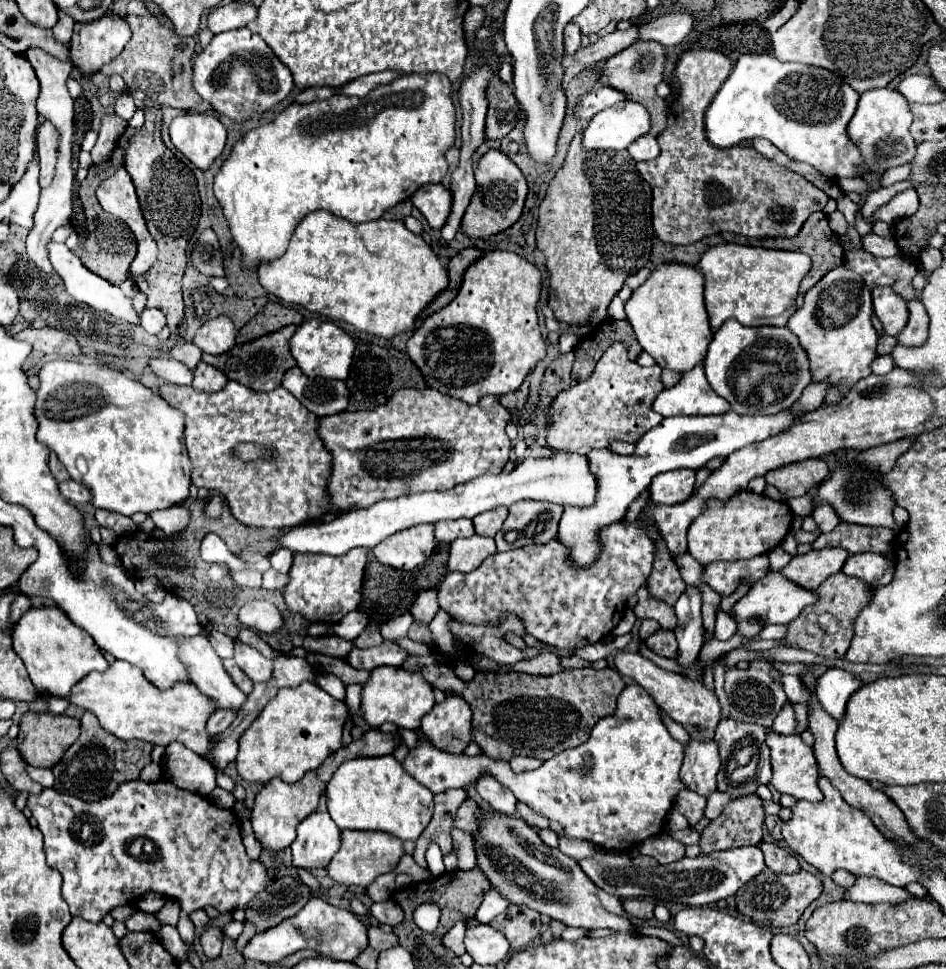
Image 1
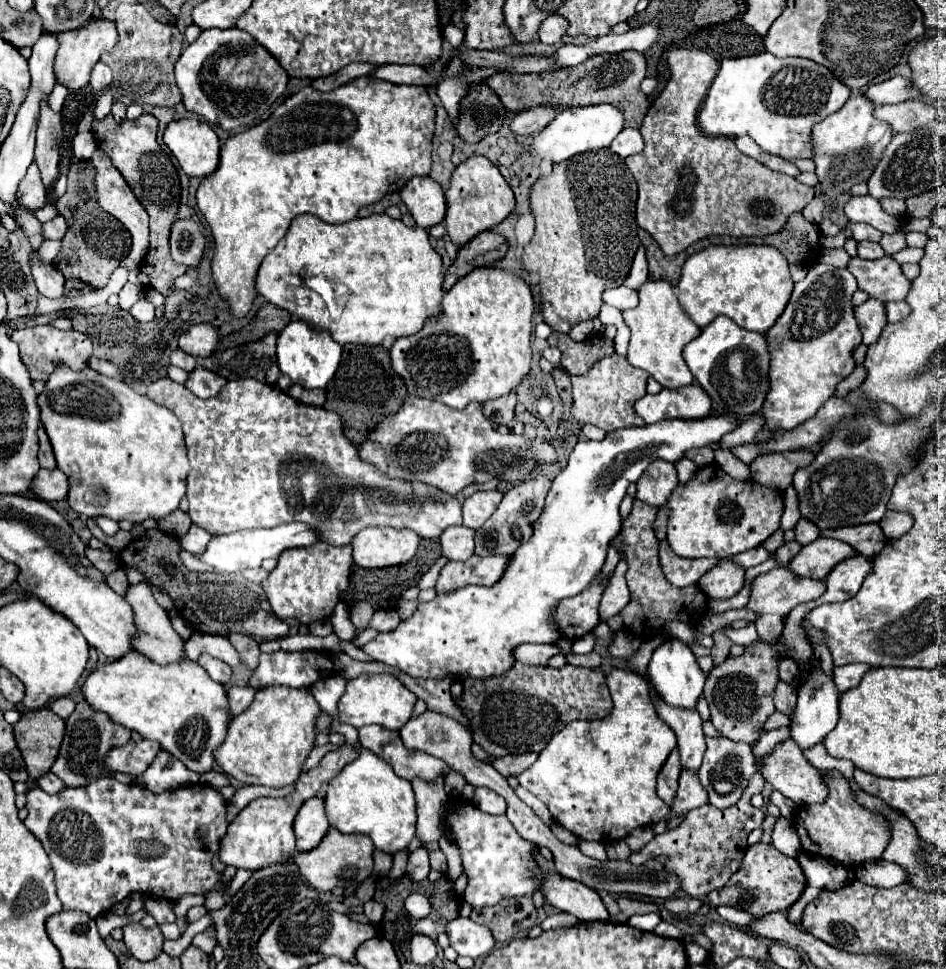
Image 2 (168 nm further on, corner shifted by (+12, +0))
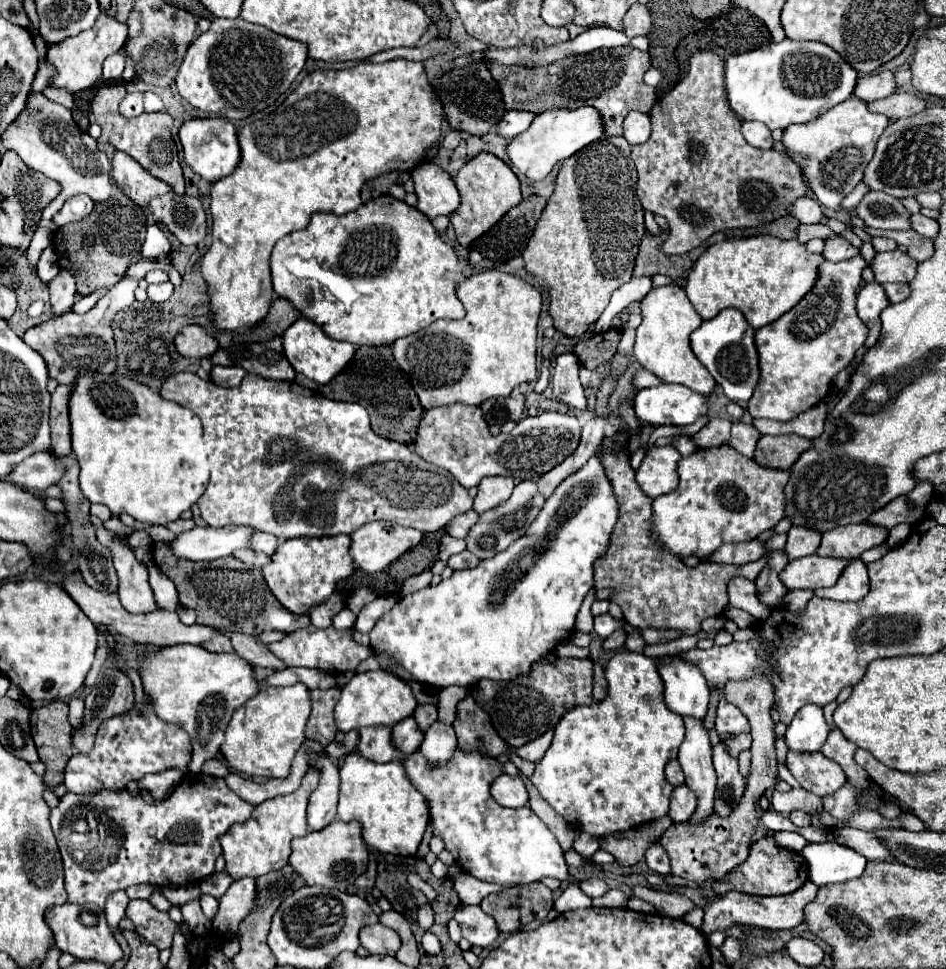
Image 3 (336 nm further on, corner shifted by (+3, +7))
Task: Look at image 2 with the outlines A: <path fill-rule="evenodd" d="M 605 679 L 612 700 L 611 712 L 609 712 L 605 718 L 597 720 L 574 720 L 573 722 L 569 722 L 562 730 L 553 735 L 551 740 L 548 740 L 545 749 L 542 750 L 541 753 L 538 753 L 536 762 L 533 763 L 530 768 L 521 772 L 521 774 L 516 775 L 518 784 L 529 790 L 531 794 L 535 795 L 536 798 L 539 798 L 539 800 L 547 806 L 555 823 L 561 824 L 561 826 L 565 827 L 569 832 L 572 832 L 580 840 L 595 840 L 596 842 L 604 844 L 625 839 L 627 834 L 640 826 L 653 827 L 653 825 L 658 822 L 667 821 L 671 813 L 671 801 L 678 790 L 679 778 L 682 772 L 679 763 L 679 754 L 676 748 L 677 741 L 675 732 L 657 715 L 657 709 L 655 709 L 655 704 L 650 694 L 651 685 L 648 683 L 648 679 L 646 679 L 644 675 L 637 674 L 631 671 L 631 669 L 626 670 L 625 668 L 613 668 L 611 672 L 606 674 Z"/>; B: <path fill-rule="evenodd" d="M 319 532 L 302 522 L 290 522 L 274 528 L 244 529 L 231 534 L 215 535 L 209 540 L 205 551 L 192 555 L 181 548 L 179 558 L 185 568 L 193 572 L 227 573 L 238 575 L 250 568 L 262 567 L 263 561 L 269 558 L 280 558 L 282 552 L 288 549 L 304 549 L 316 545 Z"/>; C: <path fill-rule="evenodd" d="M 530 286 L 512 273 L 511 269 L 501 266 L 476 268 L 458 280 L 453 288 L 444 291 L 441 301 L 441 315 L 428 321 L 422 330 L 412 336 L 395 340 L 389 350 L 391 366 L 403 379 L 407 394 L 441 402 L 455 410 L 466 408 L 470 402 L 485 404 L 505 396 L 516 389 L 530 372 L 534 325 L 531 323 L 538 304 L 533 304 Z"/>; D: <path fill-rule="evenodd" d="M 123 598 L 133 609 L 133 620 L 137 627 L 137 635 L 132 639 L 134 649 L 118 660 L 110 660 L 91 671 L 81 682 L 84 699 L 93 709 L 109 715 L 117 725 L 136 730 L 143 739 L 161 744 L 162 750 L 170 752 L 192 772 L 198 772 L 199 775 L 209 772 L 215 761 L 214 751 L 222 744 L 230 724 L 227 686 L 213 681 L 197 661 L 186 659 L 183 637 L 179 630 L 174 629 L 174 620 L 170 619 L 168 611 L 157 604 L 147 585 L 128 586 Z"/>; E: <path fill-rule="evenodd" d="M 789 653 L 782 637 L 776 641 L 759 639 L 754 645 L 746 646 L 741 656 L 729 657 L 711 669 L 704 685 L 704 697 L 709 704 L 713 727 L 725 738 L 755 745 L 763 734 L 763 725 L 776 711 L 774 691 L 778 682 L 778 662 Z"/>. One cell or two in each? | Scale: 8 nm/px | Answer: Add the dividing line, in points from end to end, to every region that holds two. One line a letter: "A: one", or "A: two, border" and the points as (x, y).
A: two, border (675, 746), (669, 752), (657, 772), (655, 781), (655, 792), (669, 805)
B: two, border (194, 555), (201, 561), (208, 563), (215, 571)
C: one
D: two, border (133, 649), (137, 649), (158, 664), (168, 664), (171, 661), (185, 659)
E: one

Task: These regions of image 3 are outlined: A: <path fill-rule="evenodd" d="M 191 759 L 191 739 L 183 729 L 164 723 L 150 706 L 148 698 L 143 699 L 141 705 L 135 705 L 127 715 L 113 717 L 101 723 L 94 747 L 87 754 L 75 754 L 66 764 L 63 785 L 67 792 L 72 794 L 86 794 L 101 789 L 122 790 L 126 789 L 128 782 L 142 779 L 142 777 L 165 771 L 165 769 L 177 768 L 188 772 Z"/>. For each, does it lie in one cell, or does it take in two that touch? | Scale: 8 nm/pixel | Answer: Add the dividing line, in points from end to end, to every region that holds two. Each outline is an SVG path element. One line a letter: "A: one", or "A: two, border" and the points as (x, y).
A: one

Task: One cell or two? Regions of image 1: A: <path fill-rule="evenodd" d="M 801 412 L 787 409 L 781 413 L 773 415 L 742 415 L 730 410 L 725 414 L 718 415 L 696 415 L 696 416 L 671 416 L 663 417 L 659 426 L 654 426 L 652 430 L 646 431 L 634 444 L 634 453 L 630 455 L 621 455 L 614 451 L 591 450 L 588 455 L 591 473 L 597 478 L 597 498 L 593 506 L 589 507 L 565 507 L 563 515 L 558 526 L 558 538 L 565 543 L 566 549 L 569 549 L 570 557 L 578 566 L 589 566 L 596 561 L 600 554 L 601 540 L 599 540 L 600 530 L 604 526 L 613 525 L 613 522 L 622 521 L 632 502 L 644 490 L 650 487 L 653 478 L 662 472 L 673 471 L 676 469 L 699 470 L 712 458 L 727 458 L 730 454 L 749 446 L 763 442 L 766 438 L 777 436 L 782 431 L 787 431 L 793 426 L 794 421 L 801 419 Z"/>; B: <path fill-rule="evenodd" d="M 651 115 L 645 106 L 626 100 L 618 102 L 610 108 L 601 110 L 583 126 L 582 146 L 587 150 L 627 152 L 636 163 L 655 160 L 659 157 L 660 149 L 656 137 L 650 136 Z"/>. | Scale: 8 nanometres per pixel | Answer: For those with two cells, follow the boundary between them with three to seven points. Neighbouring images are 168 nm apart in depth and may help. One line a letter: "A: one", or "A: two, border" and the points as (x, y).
A: one
B: two, border (648, 134), (637, 137), (626, 148), (627, 151)

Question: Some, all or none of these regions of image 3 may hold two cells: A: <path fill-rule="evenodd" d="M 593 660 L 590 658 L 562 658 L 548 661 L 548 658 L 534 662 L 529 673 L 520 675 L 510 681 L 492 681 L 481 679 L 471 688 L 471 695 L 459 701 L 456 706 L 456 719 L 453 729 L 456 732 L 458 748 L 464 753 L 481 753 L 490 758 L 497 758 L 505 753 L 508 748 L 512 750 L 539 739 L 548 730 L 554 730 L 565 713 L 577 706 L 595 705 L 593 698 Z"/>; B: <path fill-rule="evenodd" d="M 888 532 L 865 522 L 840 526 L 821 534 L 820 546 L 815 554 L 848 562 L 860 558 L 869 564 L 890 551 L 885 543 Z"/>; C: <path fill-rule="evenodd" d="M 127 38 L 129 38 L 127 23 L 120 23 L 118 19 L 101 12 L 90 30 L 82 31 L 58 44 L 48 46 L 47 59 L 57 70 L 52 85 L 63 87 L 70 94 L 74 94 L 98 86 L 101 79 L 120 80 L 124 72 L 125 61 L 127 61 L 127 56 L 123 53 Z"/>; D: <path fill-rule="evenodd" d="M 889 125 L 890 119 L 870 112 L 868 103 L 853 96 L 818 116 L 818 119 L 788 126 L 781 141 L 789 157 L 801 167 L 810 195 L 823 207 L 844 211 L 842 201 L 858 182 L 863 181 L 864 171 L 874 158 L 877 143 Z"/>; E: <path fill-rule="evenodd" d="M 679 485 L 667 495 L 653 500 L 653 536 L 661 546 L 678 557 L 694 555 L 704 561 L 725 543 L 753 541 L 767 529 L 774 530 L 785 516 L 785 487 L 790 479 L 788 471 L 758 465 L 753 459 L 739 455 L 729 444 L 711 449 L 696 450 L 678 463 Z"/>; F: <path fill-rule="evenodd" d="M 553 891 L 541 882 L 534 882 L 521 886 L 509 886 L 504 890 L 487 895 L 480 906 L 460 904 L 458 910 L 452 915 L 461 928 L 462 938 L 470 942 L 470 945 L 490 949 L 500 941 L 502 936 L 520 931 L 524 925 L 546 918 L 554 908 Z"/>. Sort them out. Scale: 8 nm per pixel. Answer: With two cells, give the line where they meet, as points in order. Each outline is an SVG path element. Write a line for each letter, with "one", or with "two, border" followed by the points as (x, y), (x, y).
A: two, border (470, 695), (489, 717), (491, 725), (508, 747)
B: two, border (884, 543), (867, 548), (858, 557)
C: two, border (122, 50), (120, 49), (110, 54), (102, 62), (102, 78)
D: one
E: one
F: two, border (478, 906), (495, 920), (497, 929), (502, 935)

